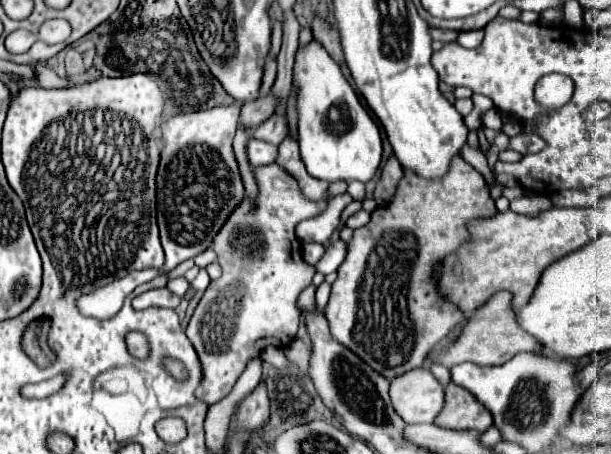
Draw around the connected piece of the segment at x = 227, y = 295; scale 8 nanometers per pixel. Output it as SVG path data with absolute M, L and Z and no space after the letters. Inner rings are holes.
M278 164L254 168L254 178L258 184L256 200L244 198L212 242L222 276L210 282L186 328L186 336L200 354L204 372L196 398L206 404L224 398L248 360L260 356L266 346L288 346L294 340L300 326L296 300L316 274L314 266L302 260L294 228L300 220L320 214L324 202L306 200L296 180ZM262 338L268 338L268 344L260 344Z

